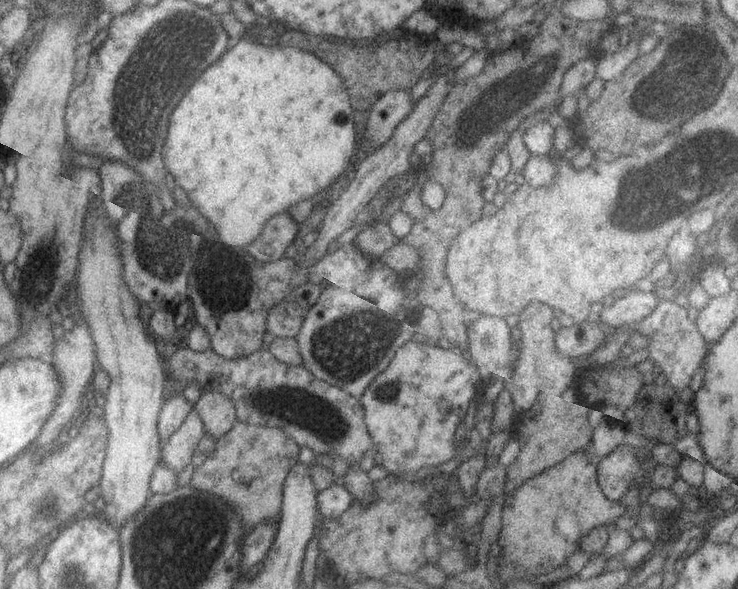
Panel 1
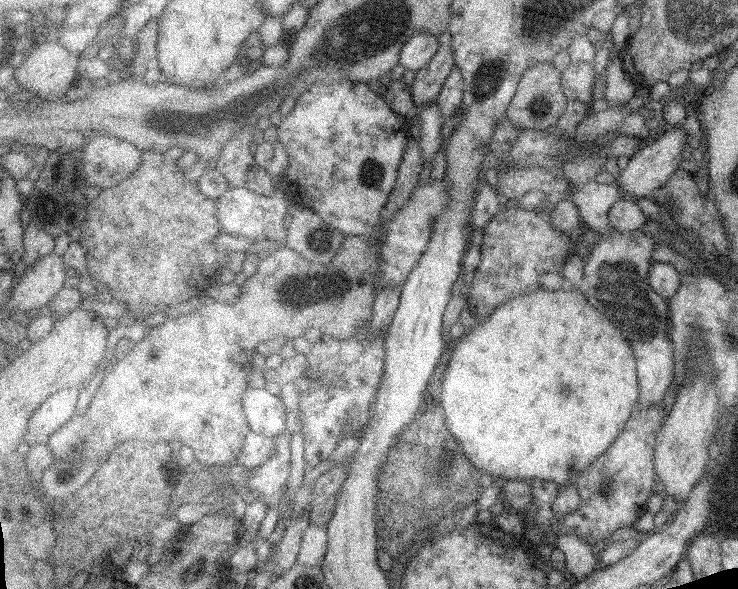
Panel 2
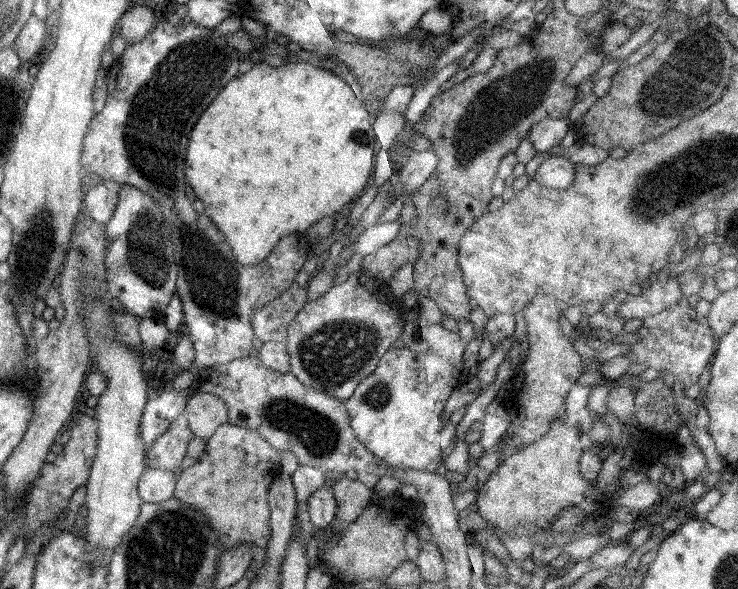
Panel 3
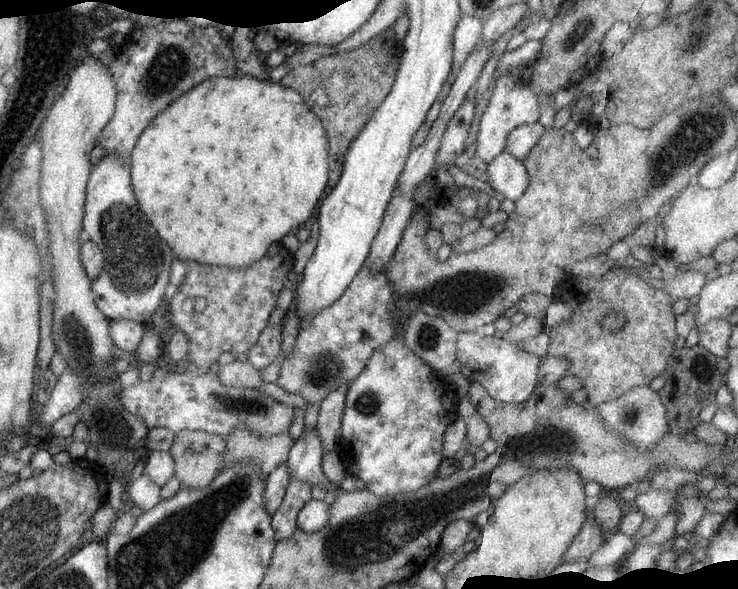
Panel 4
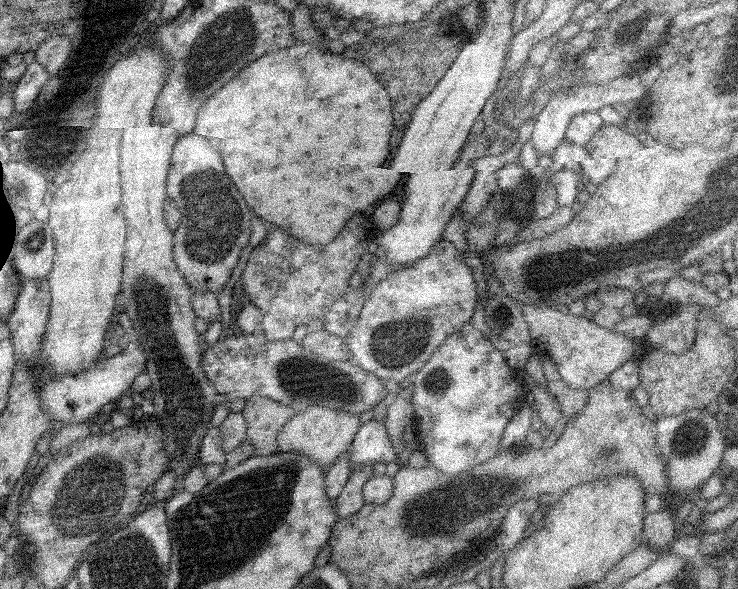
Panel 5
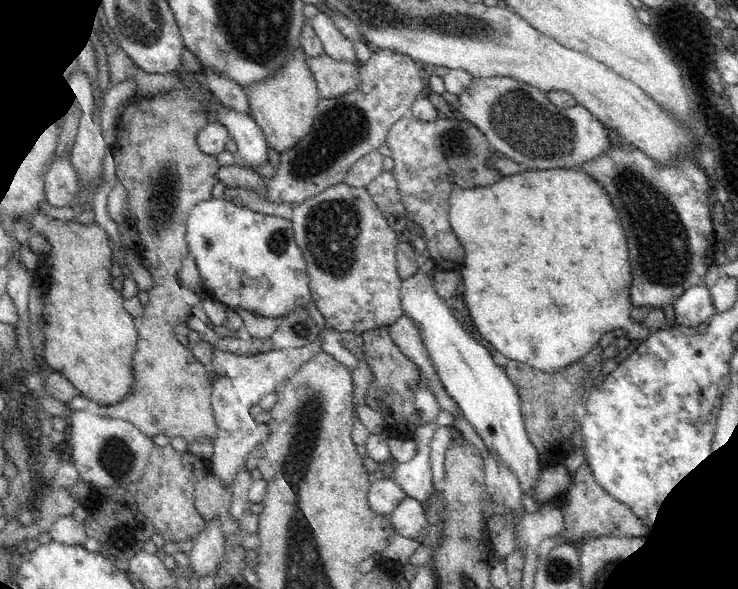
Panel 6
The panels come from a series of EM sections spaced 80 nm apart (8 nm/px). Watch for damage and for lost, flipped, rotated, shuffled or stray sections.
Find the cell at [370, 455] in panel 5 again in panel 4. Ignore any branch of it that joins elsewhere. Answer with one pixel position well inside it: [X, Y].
[305, 460]

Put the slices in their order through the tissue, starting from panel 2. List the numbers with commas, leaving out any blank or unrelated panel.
2, 4, 5, 6, 1, 3

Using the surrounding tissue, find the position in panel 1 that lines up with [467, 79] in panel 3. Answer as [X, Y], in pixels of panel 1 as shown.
[456, 84]

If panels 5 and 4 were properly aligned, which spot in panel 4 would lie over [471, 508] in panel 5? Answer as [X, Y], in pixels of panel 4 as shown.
[404, 531]

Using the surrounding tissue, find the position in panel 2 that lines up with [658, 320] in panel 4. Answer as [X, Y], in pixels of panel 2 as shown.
[101, 253]

